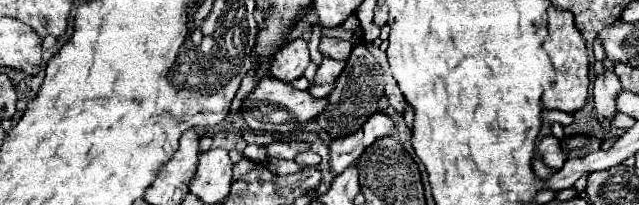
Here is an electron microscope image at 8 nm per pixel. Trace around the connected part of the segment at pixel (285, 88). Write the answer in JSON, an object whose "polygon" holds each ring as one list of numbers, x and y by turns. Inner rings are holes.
{"polygon":[[264,75,256,89,248,95,244,101,242,117,252,129,260,129,266,133,294,133,294,131,304,131,308,123,312,123,328,105,326,99,316,99,308,91,298,91,290,83,270,79]]}

